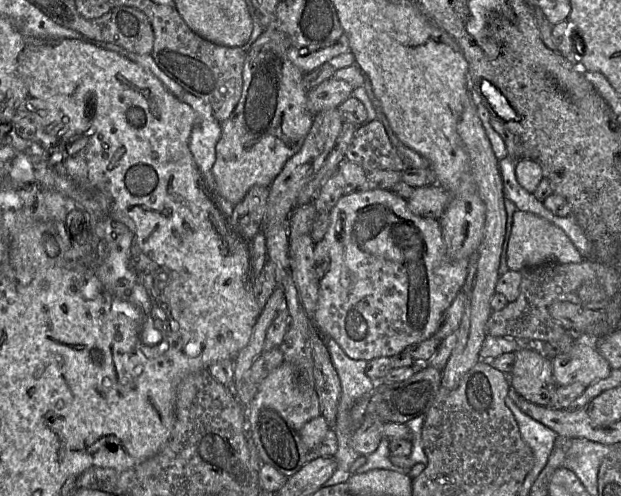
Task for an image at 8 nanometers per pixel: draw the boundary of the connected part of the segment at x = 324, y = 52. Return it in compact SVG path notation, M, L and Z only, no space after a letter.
M345 33L335 42L303 48L291 47L288 59L305 75L319 68L332 58L350 51Z

